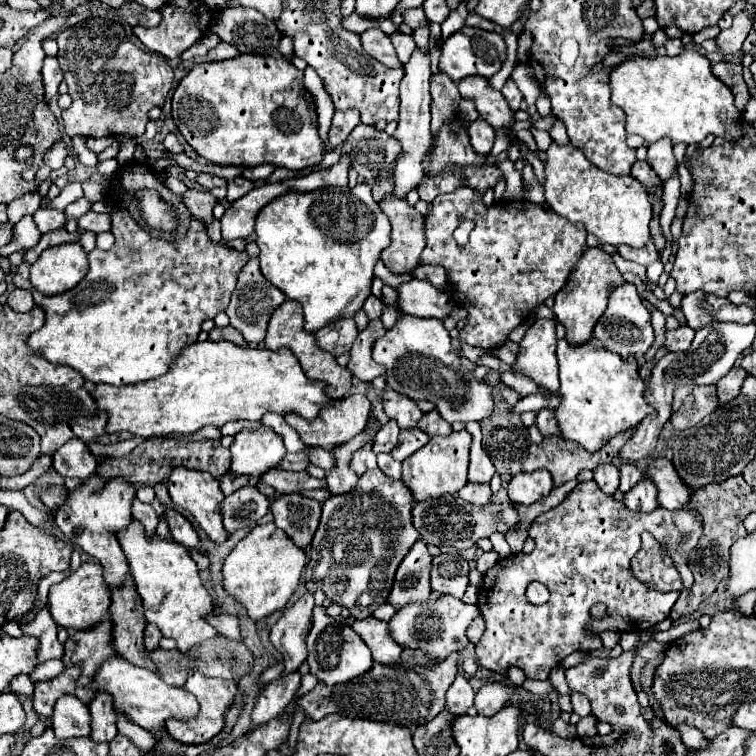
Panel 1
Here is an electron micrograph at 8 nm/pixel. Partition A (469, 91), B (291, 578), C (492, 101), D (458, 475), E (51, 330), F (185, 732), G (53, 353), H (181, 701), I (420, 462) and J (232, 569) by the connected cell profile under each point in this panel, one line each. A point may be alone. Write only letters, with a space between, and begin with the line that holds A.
A C
B J
D I
E G
F
H

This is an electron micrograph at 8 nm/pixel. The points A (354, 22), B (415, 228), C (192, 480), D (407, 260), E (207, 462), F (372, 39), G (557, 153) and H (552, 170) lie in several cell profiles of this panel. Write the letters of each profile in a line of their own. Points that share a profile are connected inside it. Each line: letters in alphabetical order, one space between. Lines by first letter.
A
B D
C
E
F
G H

